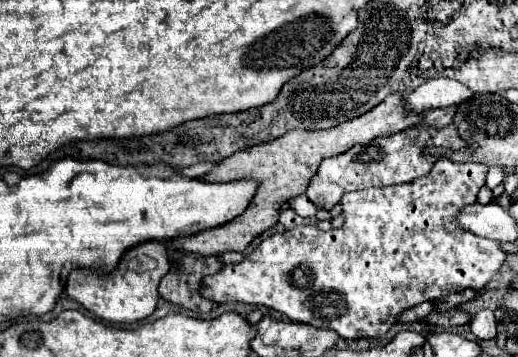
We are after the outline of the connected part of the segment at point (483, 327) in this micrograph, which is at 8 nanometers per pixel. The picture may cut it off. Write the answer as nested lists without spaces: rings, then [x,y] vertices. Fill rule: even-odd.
[[[488,308],[478,310],[474,314],[474,318],[470,320],[470,330],[480,340],[496,338],[496,318],[494,318],[494,312],[488,310]]]

